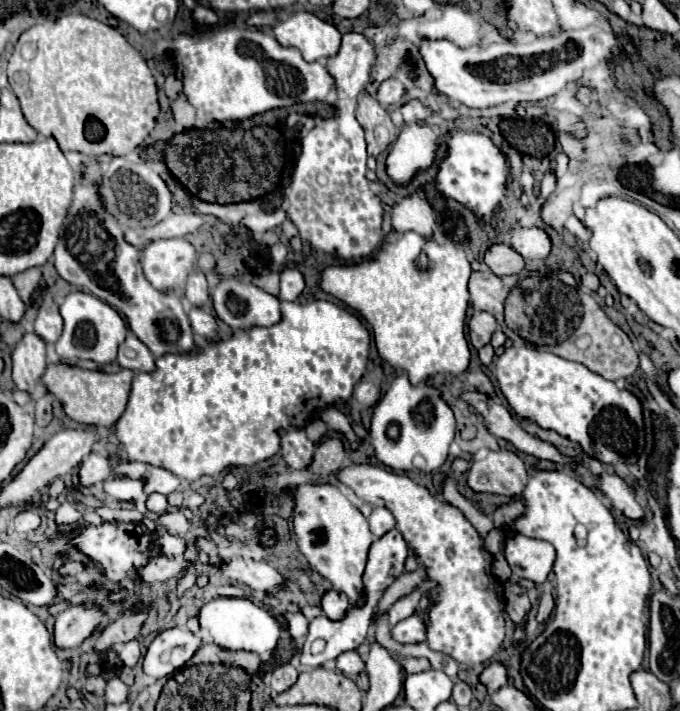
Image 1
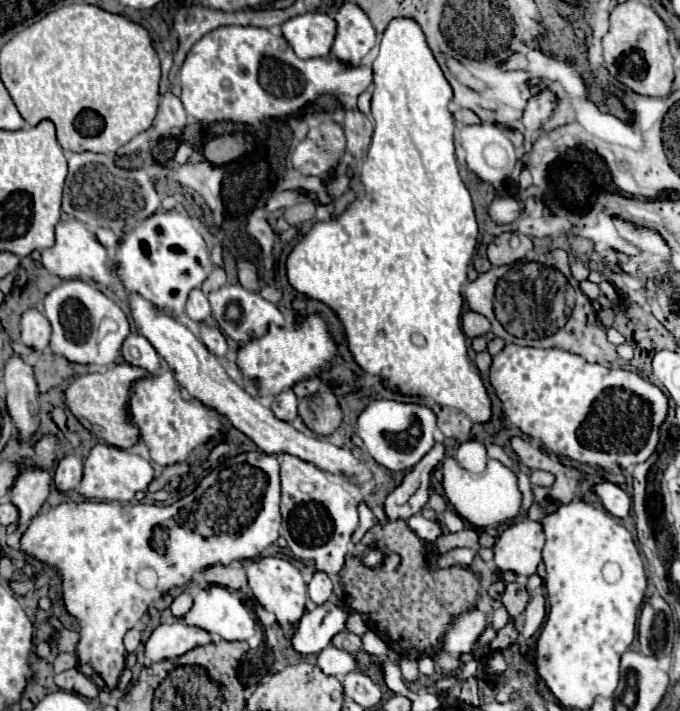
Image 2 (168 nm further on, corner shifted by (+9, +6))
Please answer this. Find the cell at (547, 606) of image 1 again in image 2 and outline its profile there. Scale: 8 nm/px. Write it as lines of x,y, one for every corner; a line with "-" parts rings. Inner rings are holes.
535,593
531,597
531,601
527,603
525,613
523,613
521,635
525,639
531,639
537,633
537,629
541,627
543,619
545,619
545,597
543,597
543,593

